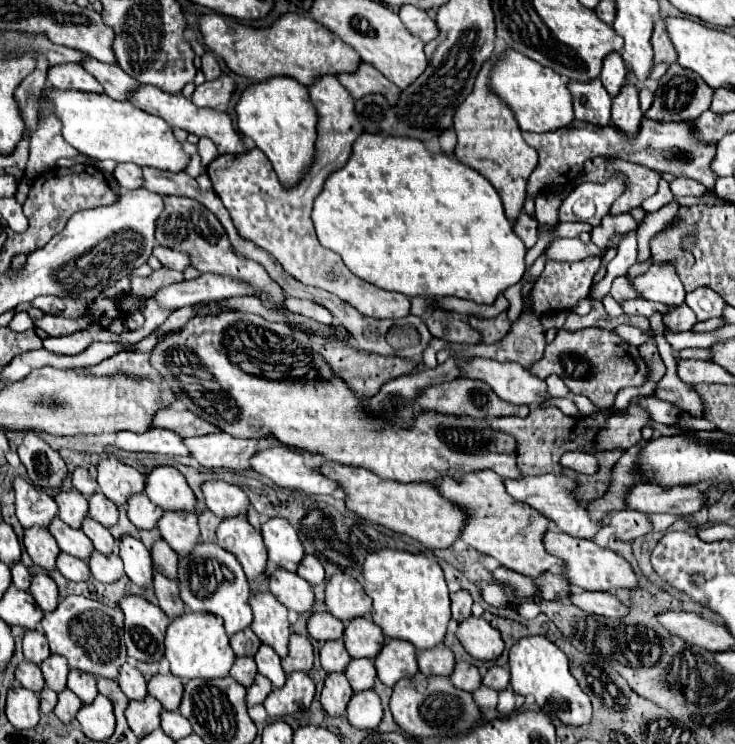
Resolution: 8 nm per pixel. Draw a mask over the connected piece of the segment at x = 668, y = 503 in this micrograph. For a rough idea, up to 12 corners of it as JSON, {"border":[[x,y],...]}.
{"border":[[699,487],[631,489],[641,513],[693,515],[707,503]]}

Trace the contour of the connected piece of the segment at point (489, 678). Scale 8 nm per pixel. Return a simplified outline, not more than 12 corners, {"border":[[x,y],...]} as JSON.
{"border":[[489,667],[483,685],[503,691],[509,687],[509,669]]}

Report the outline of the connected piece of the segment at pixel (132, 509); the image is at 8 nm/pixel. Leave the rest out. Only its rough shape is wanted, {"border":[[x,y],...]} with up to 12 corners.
{"border":[[137,493],[127,517],[139,529],[153,529],[163,509]]}

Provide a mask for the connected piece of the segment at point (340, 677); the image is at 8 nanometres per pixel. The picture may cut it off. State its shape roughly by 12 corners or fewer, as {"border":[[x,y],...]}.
{"border":[[329,673],[321,705],[329,715],[345,713],[353,689],[343,673]]}

